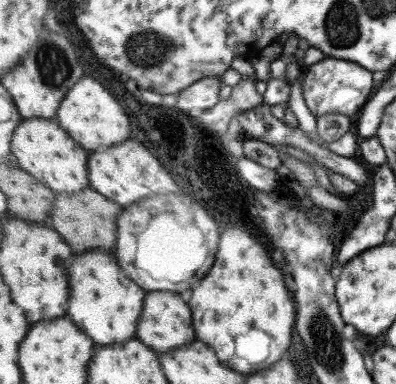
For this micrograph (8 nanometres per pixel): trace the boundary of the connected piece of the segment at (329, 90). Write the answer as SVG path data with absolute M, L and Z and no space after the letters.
M324 57L307 67L302 77L304 99L318 118L328 113L340 113L353 118L362 111L374 92L374 73L350 60Z

